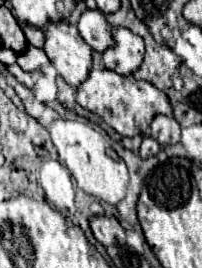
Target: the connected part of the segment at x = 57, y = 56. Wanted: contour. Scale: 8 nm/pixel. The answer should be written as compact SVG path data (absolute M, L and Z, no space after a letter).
M60 21L58 25L46 27L46 45L44 51L56 71L70 87L78 87L86 81L92 69L92 49L82 41L76 25Z

